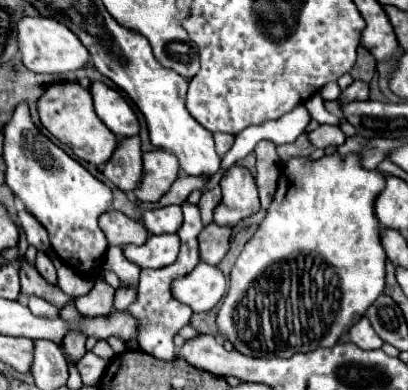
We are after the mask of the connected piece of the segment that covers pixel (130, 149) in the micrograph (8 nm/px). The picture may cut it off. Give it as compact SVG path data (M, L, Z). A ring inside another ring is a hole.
M124 137L118 141L118 149L104 165L106 179L110 179L120 191L130 193L142 181L142 149L140 137Z

